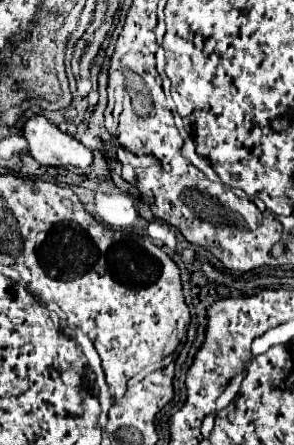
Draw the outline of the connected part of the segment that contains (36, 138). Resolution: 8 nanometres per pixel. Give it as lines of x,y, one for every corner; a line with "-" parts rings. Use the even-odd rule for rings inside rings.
33,115
25,121
23,137
27,139
29,155
41,165
89,167
93,161
91,149
75,137
63,133
43,115

